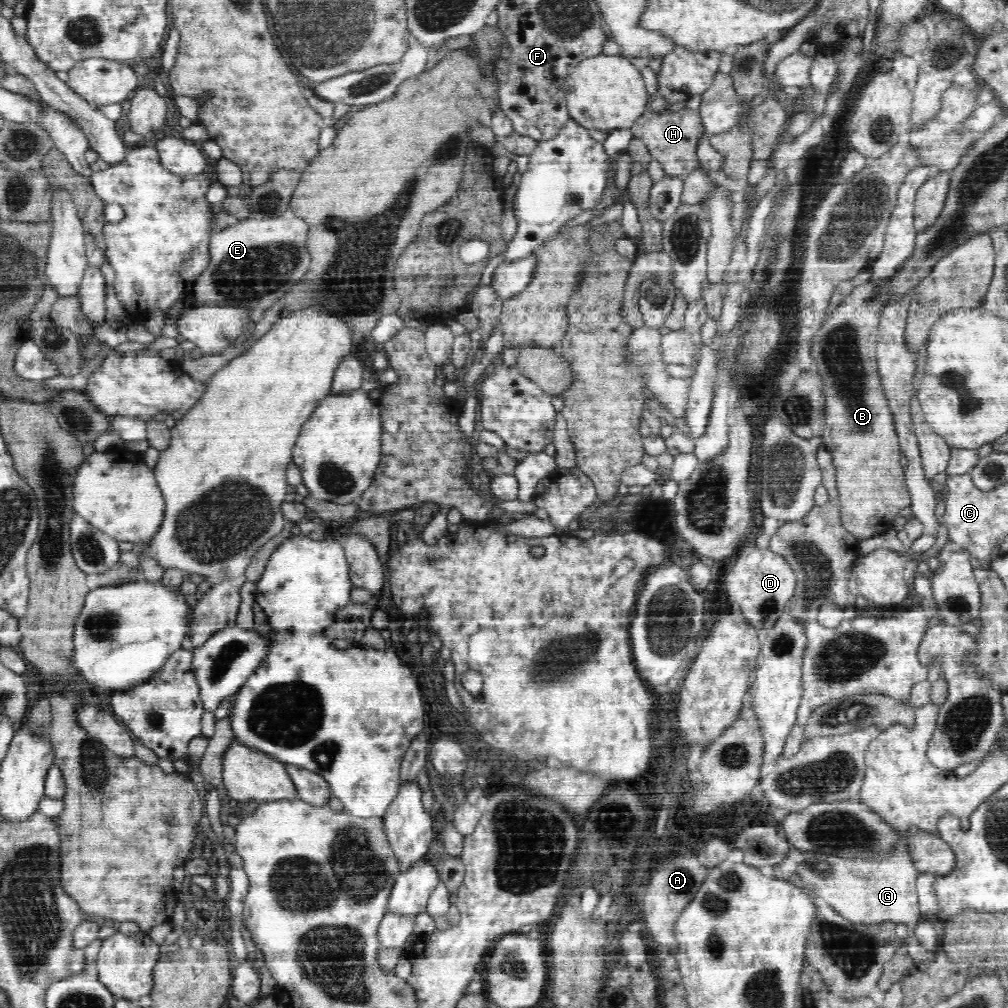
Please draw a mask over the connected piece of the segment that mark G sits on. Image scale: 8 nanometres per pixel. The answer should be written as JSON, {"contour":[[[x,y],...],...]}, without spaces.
{"contour":[[[898,842],[890,858],[832,859],[822,852],[791,847],[785,853],[784,860],[774,867],[774,876],[807,885],[816,893],[818,904],[834,909],[850,921],[859,921],[860,924],[892,921],[906,924],[908,932],[912,932],[925,917],[920,913],[917,889],[919,872],[913,866],[908,851],[903,842]]]}

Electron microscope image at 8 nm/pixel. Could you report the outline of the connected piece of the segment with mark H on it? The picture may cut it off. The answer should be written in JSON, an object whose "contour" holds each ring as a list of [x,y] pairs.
{"contour":[[[685,107],[673,113],[664,111],[652,113],[646,108],[644,114],[636,120],[630,130],[635,137],[641,138],[652,158],[660,163],[666,175],[677,176],[684,180],[695,170],[699,162],[696,150],[697,140],[702,133],[706,133],[705,128],[698,110]]]}

